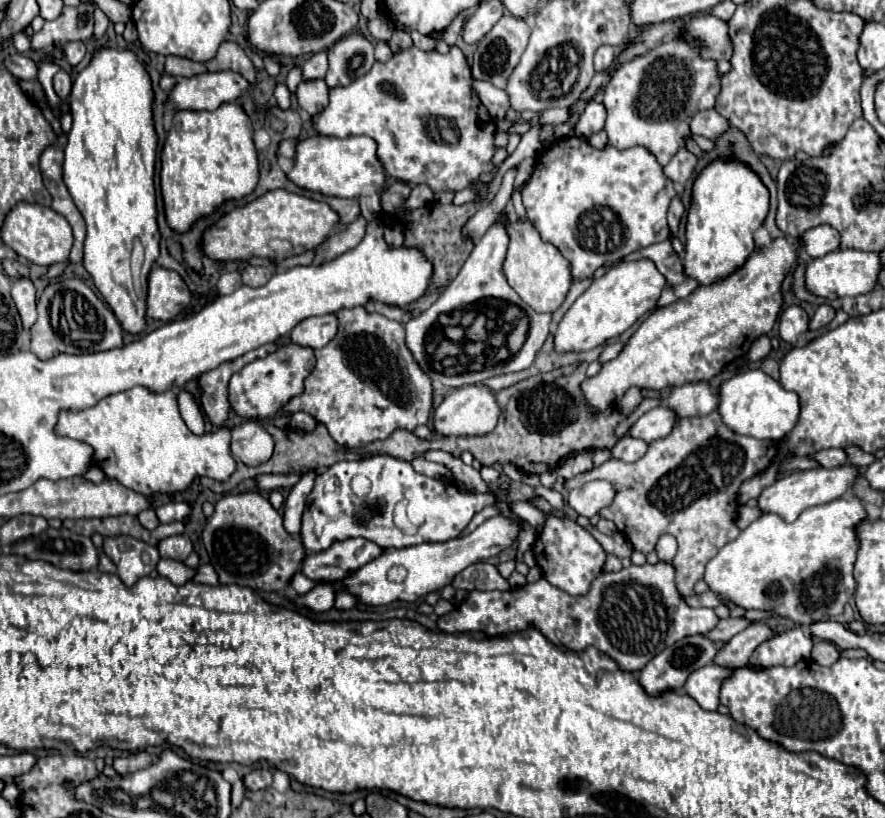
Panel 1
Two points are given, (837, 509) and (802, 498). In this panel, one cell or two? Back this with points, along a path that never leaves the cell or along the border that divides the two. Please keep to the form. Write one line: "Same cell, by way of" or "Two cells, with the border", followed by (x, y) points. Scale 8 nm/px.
Two cells, with the border (764, 513), (779, 514), (787, 522), (794, 522), (801, 515), (801, 512), (807, 508), (827, 504), (831, 500), (847, 496)

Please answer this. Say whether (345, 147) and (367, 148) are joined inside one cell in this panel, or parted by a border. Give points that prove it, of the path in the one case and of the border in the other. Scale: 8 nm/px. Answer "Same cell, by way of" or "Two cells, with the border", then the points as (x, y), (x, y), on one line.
Same cell, by way of (352, 143)

